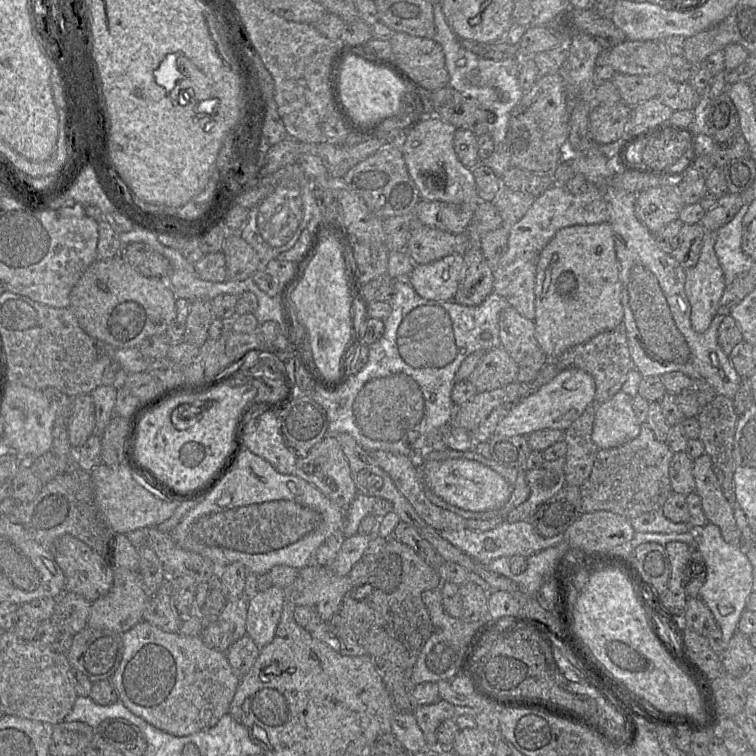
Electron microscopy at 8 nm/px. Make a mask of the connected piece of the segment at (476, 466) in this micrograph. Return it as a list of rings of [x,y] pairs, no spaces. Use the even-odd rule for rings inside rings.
[[[466,458],[424,460],[421,471],[426,486],[447,503],[466,511],[499,510],[510,499],[513,486],[503,476],[477,461]]]

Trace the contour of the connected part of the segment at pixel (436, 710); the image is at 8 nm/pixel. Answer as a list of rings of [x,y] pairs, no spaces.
[[[446,700],[416,706],[414,716],[420,726],[428,748],[437,748],[436,730],[447,719],[455,719],[455,706]]]

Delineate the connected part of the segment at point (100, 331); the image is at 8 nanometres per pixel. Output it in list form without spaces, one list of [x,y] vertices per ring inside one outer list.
[[[120,256],[96,260],[73,287],[69,307],[80,327],[115,349],[134,348],[154,335],[164,335],[176,318],[176,296],[166,279],[150,278],[134,270]]]

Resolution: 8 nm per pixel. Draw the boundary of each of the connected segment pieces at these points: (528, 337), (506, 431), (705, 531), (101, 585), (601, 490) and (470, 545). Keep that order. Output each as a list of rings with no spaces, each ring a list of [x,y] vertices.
[[[507,307],[500,313],[499,333],[501,347],[518,363],[540,349],[534,321],[522,316],[513,307]]]
[[[578,368],[561,370],[553,380],[525,396],[498,423],[495,434],[515,436],[529,434],[543,429],[565,431],[582,415],[585,409],[595,403],[595,382],[593,377]]]
[[[707,522],[700,530],[695,530],[698,547],[705,562],[706,575],[699,591],[699,598],[712,612],[717,626],[722,632],[724,650],[737,631],[740,616],[746,610],[746,602],[753,591],[753,567],[746,551],[741,546],[728,544],[723,539],[720,529]]]
[[[72,535],[58,538],[52,549],[54,559],[65,577],[65,592],[74,592],[91,603],[109,592],[114,580],[114,568],[92,547]]]
[[[642,424],[640,434],[630,442],[612,449],[599,449],[589,478],[579,487],[582,514],[610,511],[633,519],[661,509],[673,492],[669,478],[673,455],[667,442],[658,441],[647,424]]]
[[[503,520],[492,530],[484,532],[474,531],[468,528],[439,532],[440,535],[449,543],[485,565],[488,565],[491,561],[499,557],[511,558],[514,555],[530,557],[533,554],[563,542],[563,534],[550,538],[540,536],[530,521],[511,523]]]

